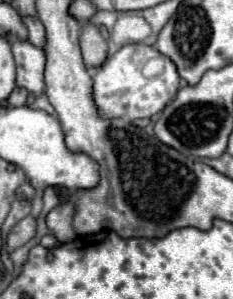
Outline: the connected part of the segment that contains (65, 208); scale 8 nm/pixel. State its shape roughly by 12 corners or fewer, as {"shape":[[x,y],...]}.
{"shape":[[59,204],[45,218],[59,242],[71,242],[73,204]]}

